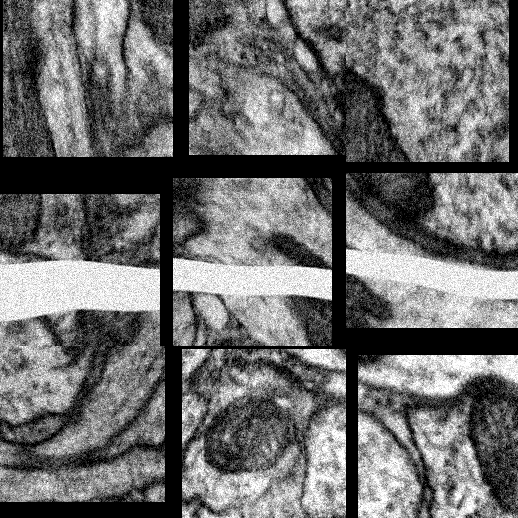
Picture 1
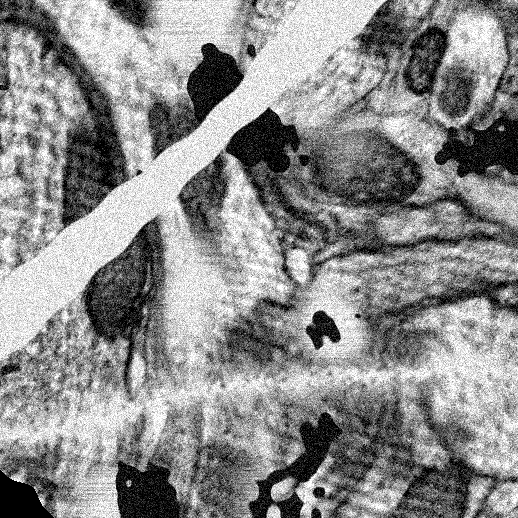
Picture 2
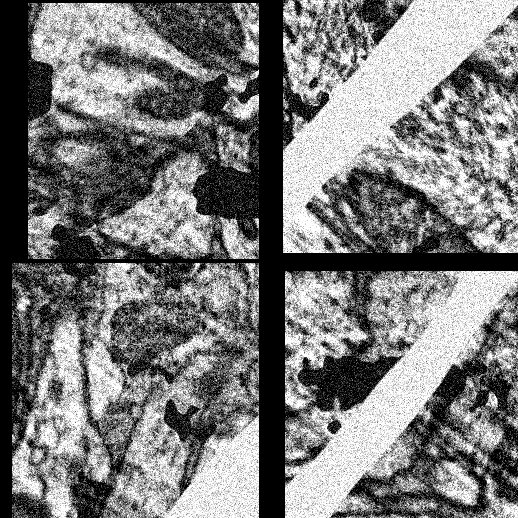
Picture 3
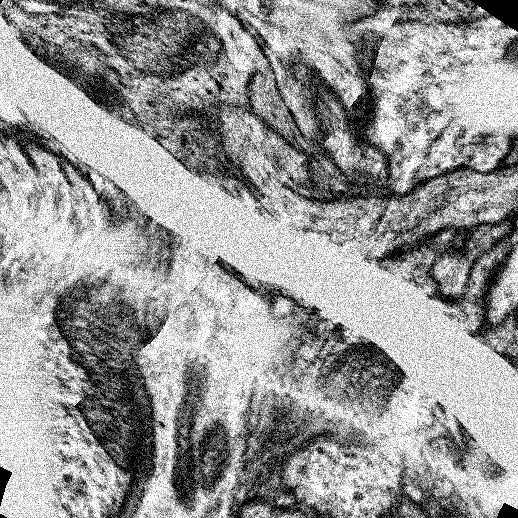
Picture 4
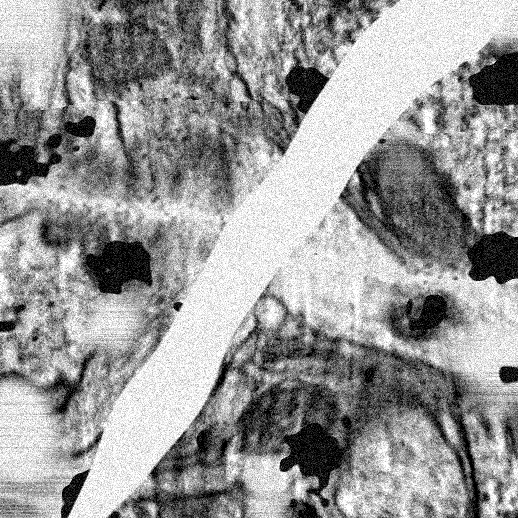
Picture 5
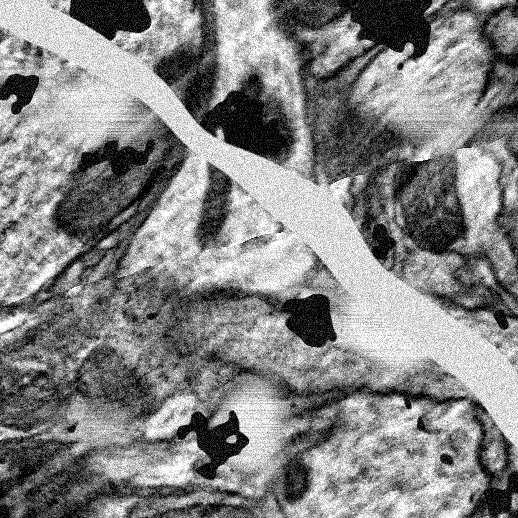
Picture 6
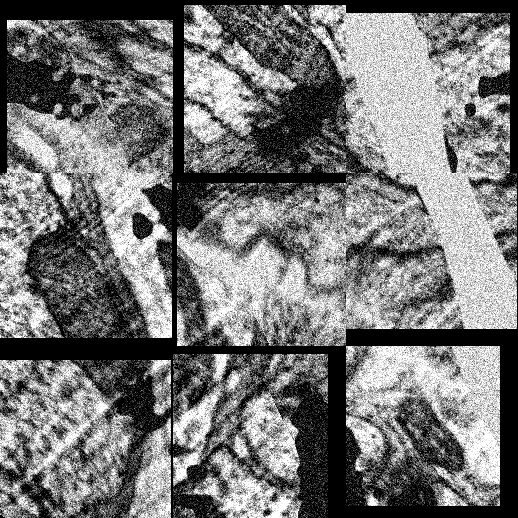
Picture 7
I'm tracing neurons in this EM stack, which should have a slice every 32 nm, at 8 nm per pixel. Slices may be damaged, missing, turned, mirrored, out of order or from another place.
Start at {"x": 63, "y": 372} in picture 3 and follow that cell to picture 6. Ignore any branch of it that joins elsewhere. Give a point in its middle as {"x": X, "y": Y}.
{"x": 373, "y": 484}

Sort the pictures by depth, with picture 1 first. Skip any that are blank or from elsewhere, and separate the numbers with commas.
1, 2, 7, 5, 6, 4, 3

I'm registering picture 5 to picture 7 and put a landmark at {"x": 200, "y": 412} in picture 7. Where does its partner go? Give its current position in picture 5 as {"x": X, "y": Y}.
{"x": 434, "y": 345}

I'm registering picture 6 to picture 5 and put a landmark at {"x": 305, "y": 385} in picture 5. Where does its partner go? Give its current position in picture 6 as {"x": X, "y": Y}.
{"x": 397, "y": 201}

